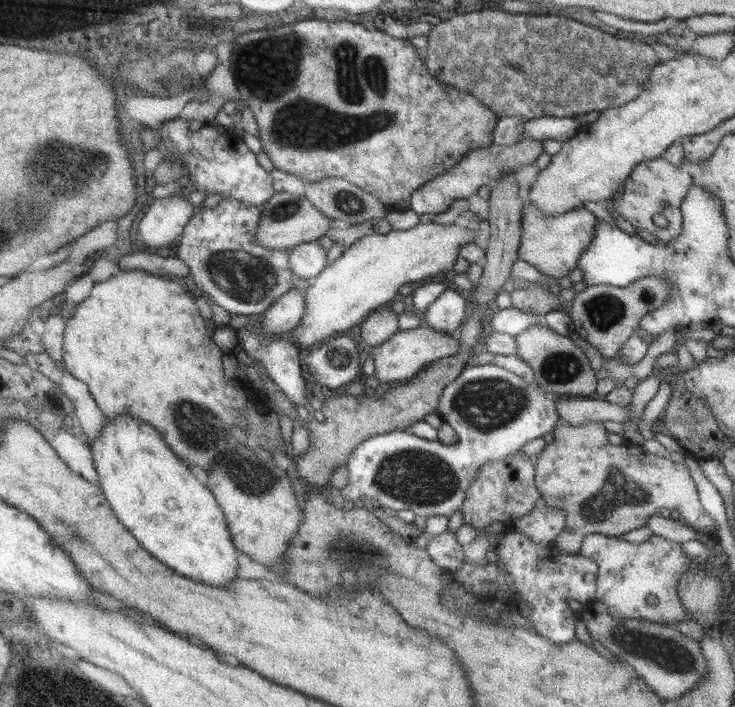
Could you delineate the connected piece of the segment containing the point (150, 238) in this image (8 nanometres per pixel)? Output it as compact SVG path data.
M171 195L153 199L138 223L138 241L142 248L152 251L177 242L193 208L186 196Z

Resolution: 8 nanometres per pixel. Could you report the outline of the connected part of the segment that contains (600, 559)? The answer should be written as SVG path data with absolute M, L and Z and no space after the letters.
M589 533L583 537L578 554L597 563L595 599L607 607L609 615L614 619L643 619L662 625L669 624L670 626L674 626L675 622L691 619L691 613L679 601L677 584L685 570L695 568L693 561L698 559L687 557L679 543L652 534L646 542L637 545L625 542L619 537Z

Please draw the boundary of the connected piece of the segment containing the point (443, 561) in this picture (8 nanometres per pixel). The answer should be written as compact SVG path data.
M445 530L441 534L430 536L426 551L437 566L450 572L459 570L463 564L464 548L456 540L455 531Z

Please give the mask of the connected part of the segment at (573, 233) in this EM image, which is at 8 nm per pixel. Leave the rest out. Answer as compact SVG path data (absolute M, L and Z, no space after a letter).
M525 204L521 206L521 240L517 246L517 259L531 264L551 280L567 277L568 271L578 268L578 259L593 238L597 220L584 207L573 208L557 216L543 216L533 204Z

